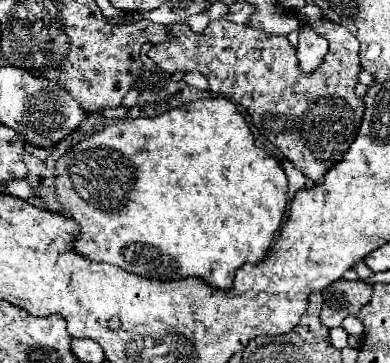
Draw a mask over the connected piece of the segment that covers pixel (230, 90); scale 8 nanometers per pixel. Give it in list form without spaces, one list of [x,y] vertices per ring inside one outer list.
[[[214,20],[214,22],[210,22],[210,26],[206,26],[204,32],[200,32],[200,34],[192,32],[188,24],[184,24],[184,22],[176,22],[174,28],[172,28],[172,34],[176,36],[176,40],[152,46],[152,50],[148,52],[148,56],[150,56],[162,70],[166,70],[166,72],[170,72],[170,74],[174,74],[174,72],[178,72],[178,70],[182,70],[182,72],[194,72],[194,70],[198,70],[200,74],[204,74],[206,80],[208,80],[208,84],[210,84],[210,90],[212,90],[212,92],[216,92],[218,96],[228,98],[228,100],[232,100],[232,102],[244,106],[246,112],[252,116],[254,126],[256,126],[256,128],[258,128],[258,130],[260,130],[260,132],[262,132],[274,146],[278,146],[278,148],[282,150],[282,154],[284,154],[284,156],[286,156],[286,158],[288,158],[288,160],[290,160],[290,162],[292,162],[304,176],[308,176],[308,178],[312,178],[316,184],[320,184],[320,180],[324,180],[326,172],[328,172],[334,164],[338,164],[338,162],[342,160],[342,156],[346,154],[346,150],[348,150],[350,144],[354,142],[354,138],[356,138],[356,134],[358,134],[358,128],[360,128],[360,122],[362,122],[364,102],[354,94],[354,86],[358,84],[358,72],[360,72],[358,40],[356,40],[356,36],[352,36],[352,34],[348,32],[348,28],[344,28],[344,26],[340,26],[340,24],[330,21],[314,23],[312,24],[312,27],[315,32],[320,32],[322,36],[326,36],[328,42],[330,42],[330,48],[328,48],[328,54],[326,54],[322,66],[318,66],[312,74],[306,74],[304,70],[300,70],[300,62],[298,62],[298,58],[296,58],[296,48],[290,46],[290,40],[288,40],[286,36],[272,36],[272,34],[268,34],[268,32],[264,32],[264,30],[248,28],[246,24],[242,26],[242,24],[234,24],[234,22],[228,22],[228,20]]]

